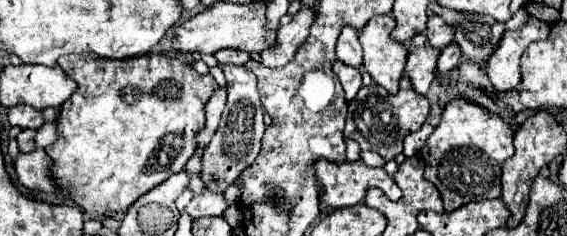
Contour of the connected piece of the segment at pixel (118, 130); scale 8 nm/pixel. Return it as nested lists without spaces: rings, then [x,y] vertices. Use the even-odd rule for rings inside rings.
[[[73,54],[73,56],[61,56],[59,58],[59,66],[61,70],[79,84],[77,92],[61,106],[61,114],[57,120],[57,130],[59,130],[59,138],[45,148],[45,152],[49,154],[51,162],[53,162],[53,180],[57,184],[57,188],[67,190],[67,194],[71,196],[71,200],[81,206],[87,214],[91,214],[95,220],[103,220],[111,214],[123,214],[135,200],[137,196],[147,194],[151,188],[159,186],[163,180],[167,180],[171,174],[177,174],[183,170],[183,166],[187,164],[187,160],[193,156],[195,152],[195,134],[205,126],[205,104],[209,102],[209,98],[213,96],[213,92],[219,88],[219,84],[215,82],[215,78],[211,74],[197,74],[189,64],[183,64],[177,58],[171,56],[163,56],[163,54],[145,54],[145,56],[137,56],[131,60],[99,60],[91,54]]]

